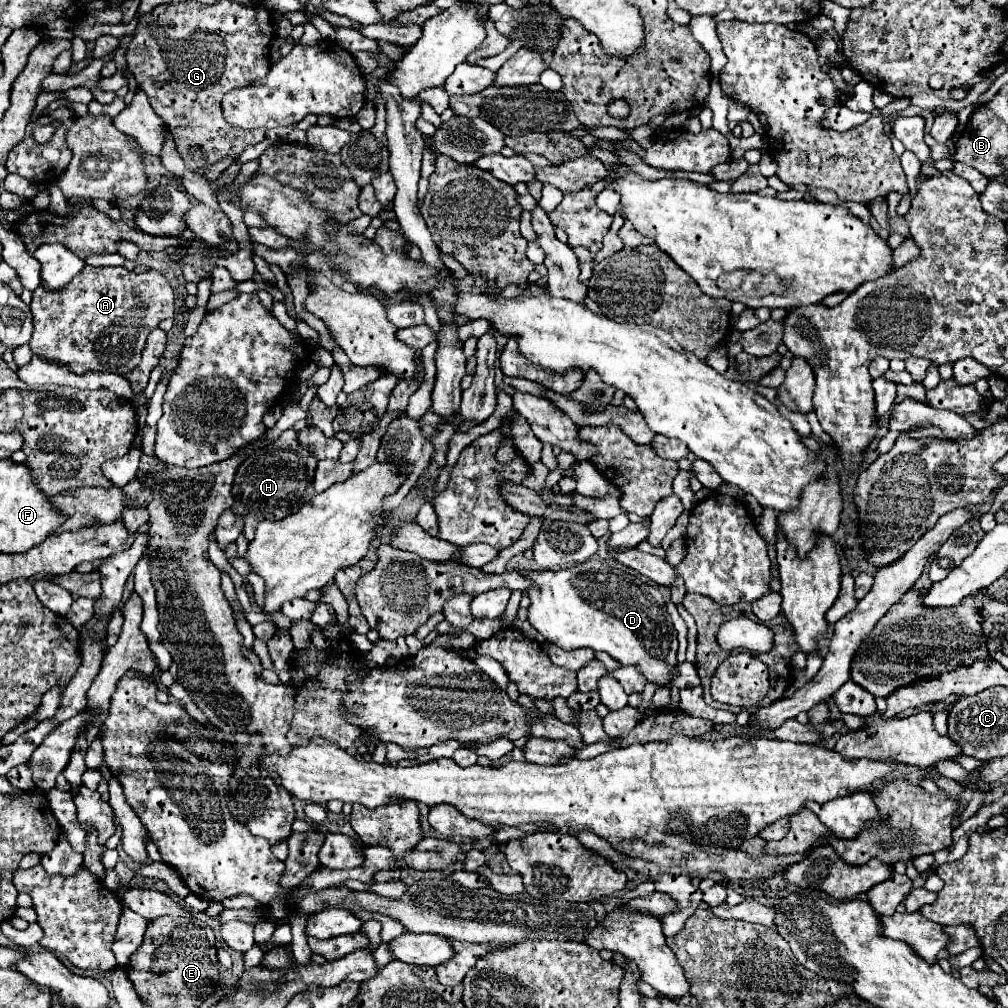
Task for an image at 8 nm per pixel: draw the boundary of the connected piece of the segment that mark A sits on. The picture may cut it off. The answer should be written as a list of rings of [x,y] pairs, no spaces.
[[[86,265],[62,291],[48,293],[38,287],[32,293],[32,315],[34,315],[34,335],[30,347],[34,355],[42,355],[50,361],[66,365],[70,371],[82,375],[86,371],[108,371],[108,373],[130,373],[146,343],[146,337],[160,321],[175,316],[174,292],[168,279],[158,271],[134,273],[126,267],[92,267]]]

